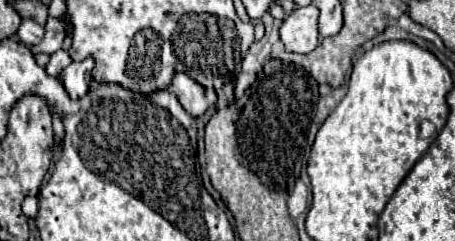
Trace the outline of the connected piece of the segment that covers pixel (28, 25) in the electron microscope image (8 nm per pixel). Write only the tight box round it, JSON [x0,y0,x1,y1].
[17,18,43,46]

